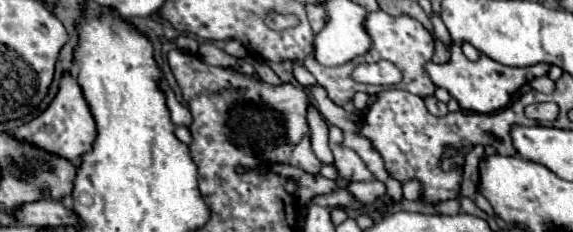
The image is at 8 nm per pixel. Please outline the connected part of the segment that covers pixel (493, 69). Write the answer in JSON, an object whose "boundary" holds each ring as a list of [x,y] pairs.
{"boundary":[[[455,44],[451,46],[451,62],[441,64],[441,66],[433,64],[433,62],[425,64],[425,70],[435,86],[445,88],[451,94],[451,98],[455,98],[459,102],[461,110],[471,110],[477,114],[489,114],[489,112],[497,112],[497,110],[505,108],[513,100],[513,96],[521,90],[521,86],[525,86],[527,82],[531,82],[537,76],[547,74],[549,68],[551,68],[549,64],[535,64],[529,68],[511,68],[511,66],[503,66],[483,54],[477,62],[471,62],[463,56],[461,48]]]}

